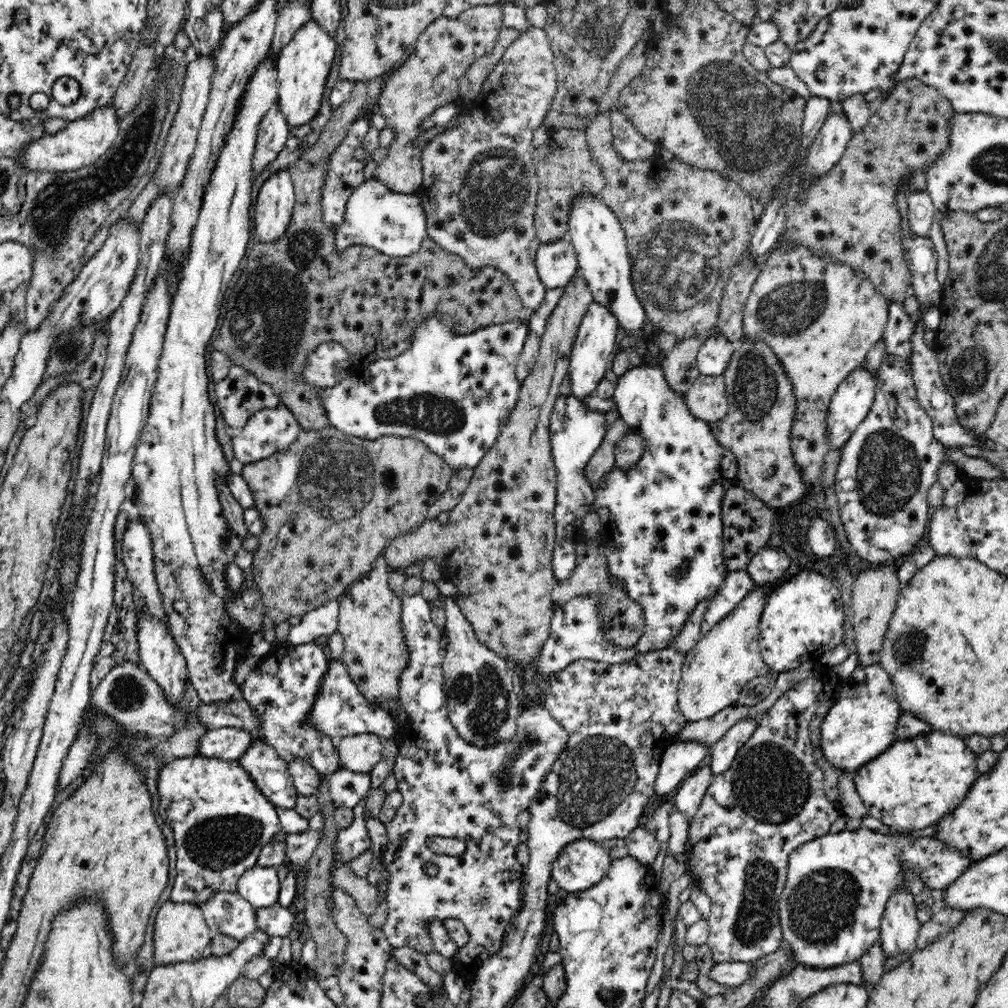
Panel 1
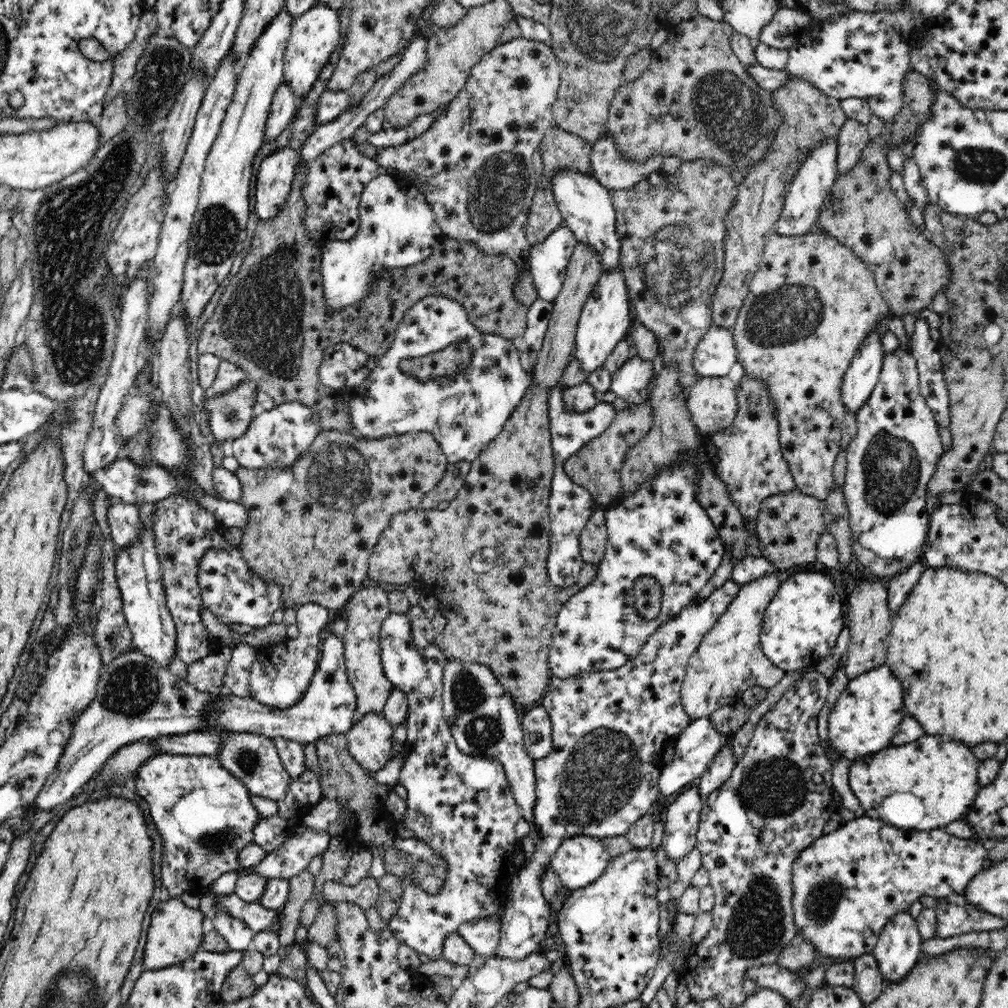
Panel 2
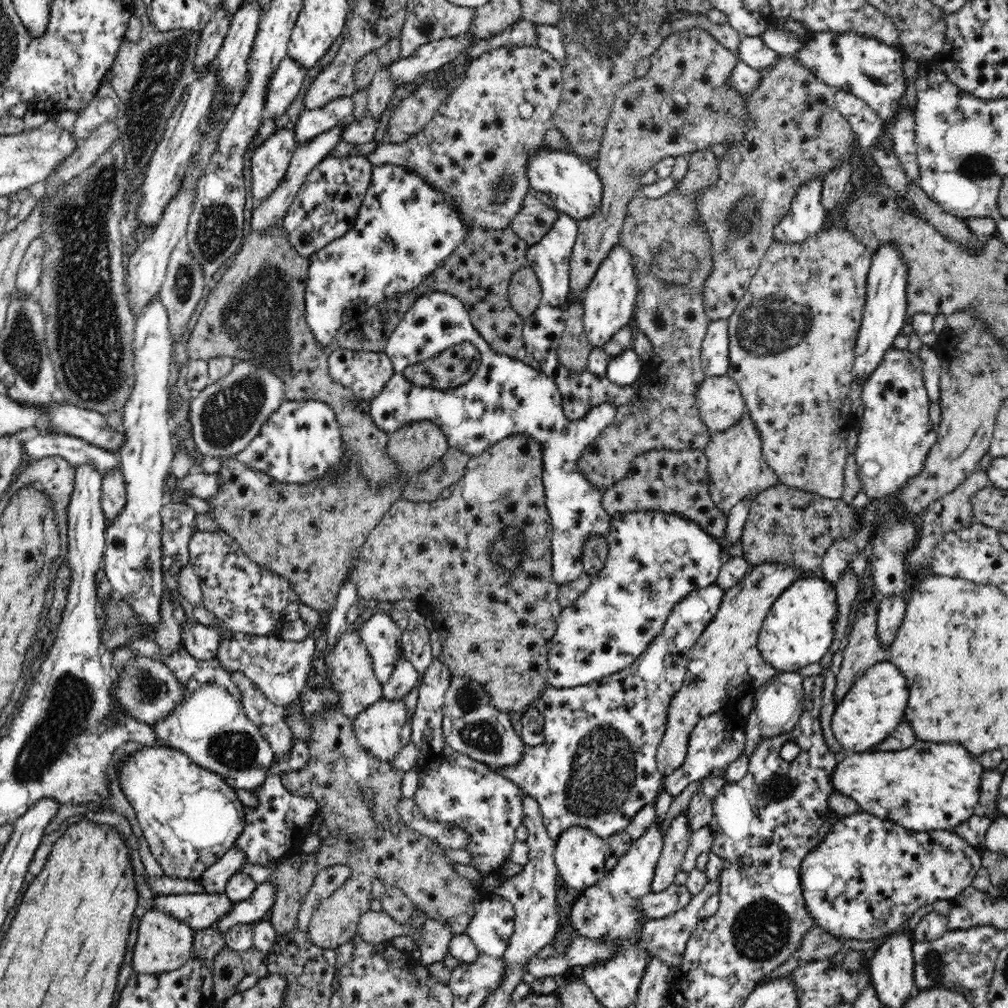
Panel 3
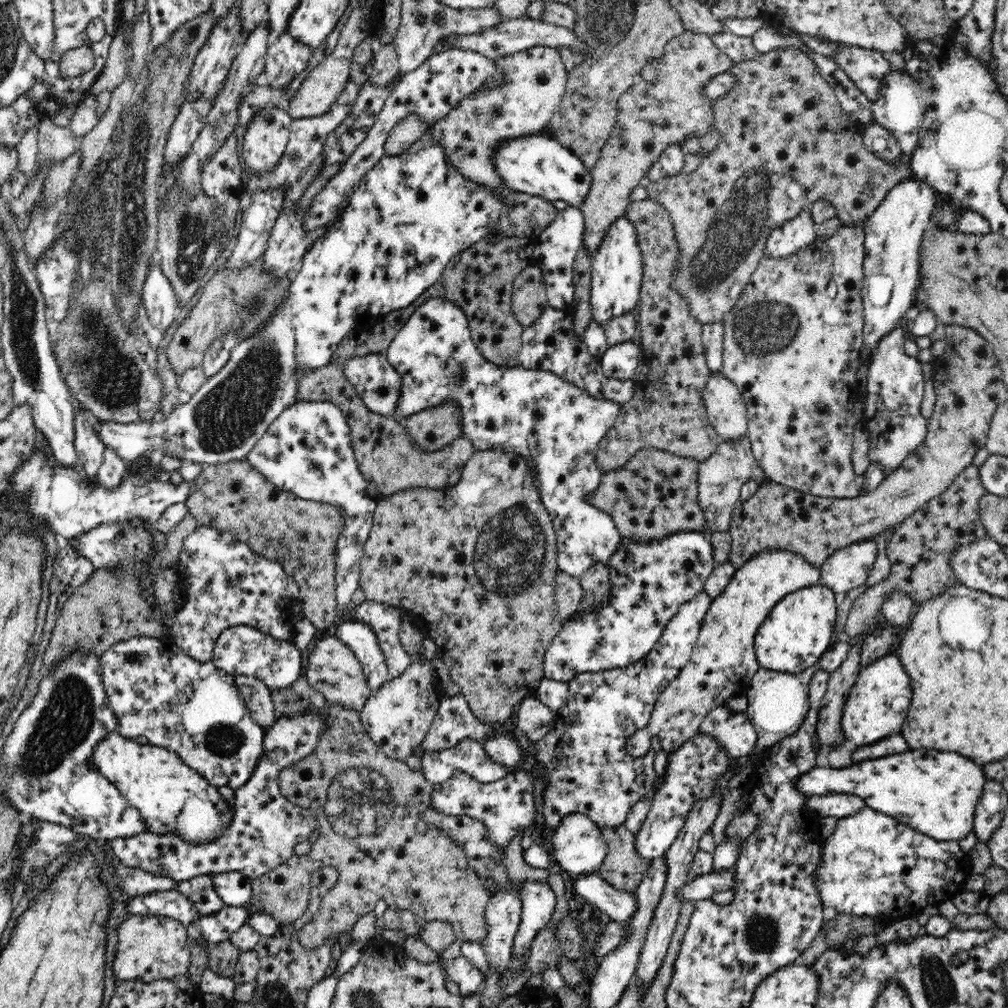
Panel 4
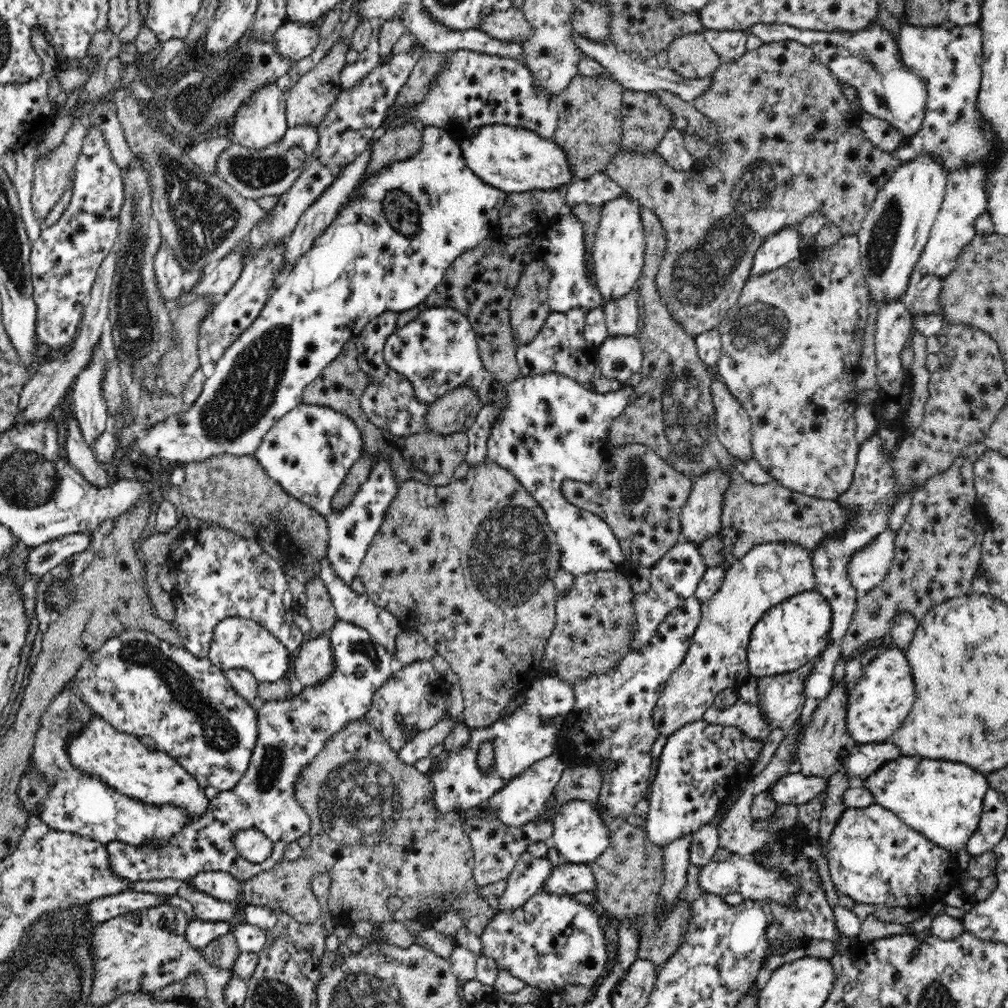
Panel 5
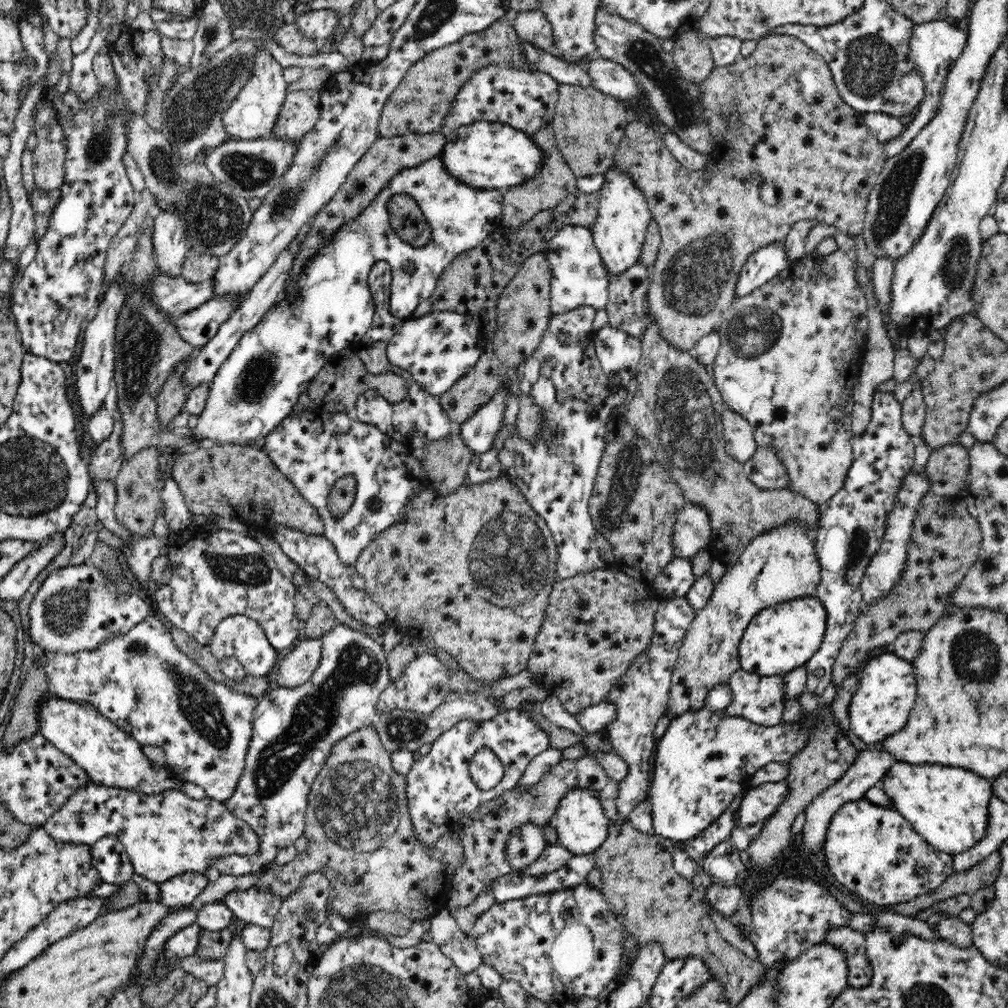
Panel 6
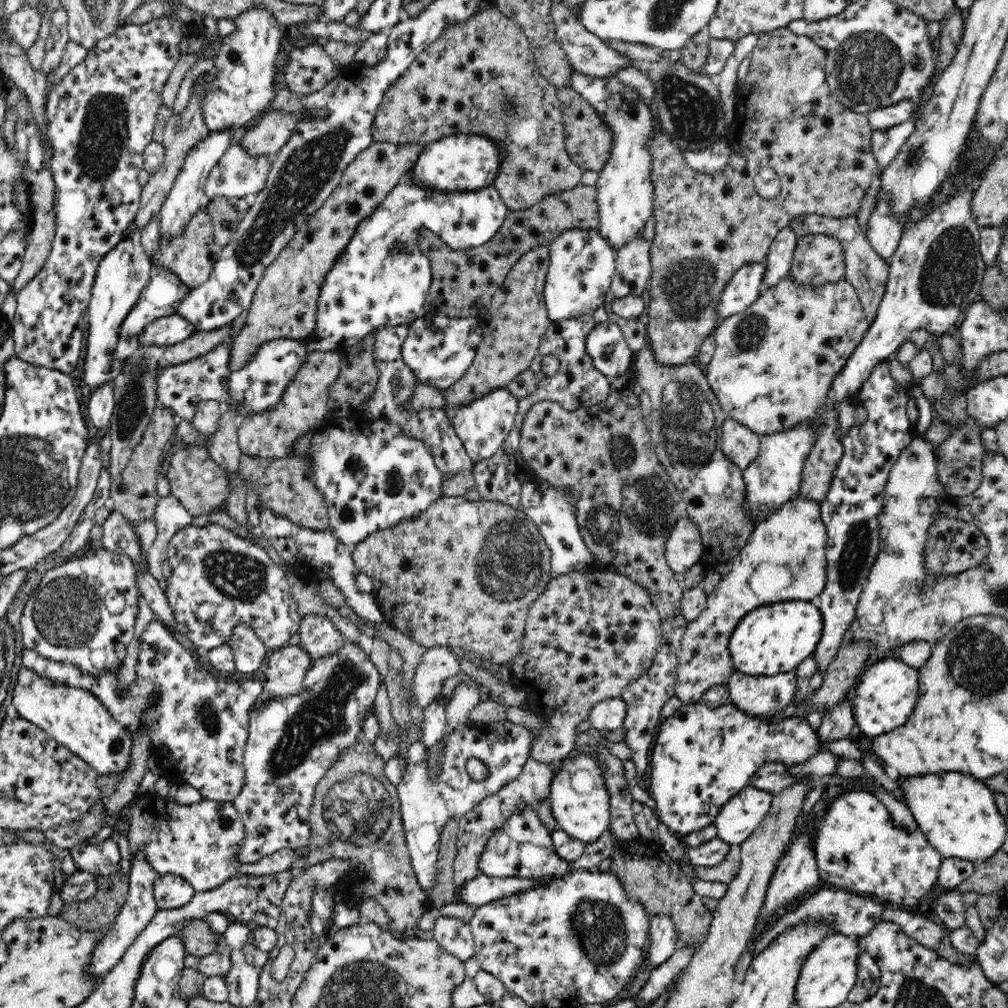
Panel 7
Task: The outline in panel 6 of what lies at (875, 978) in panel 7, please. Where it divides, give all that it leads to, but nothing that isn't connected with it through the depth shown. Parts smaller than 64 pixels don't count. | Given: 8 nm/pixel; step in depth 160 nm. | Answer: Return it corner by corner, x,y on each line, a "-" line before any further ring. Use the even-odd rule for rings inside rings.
840,927
827,932
825,942
839,948
848,963
850,987
861,989
872,980
873,970
866,956
865,933
850,927

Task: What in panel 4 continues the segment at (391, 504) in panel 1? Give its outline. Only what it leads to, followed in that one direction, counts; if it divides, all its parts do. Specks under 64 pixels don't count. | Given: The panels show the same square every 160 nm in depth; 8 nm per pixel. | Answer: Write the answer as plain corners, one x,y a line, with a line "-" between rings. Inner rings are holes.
449,401
439,406
418,411
403,420
413,442
424,450
440,450
463,435
460,405
-
247,458
224,464
203,465
200,474
192,480
192,488
185,505
188,513
199,525
230,531
238,540
247,542
254,552
260,553
268,560
280,563
285,573
295,578
299,586
298,602
304,618
312,622
316,629
328,629
340,616
334,572
334,546
344,526
340,507
304,500
294,493
278,488
257,471

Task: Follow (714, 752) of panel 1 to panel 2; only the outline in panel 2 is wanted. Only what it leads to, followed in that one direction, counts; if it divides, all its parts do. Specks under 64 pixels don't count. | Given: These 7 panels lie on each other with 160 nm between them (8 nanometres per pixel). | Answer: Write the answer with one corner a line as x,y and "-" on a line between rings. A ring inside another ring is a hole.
726,746
722,752
714,757
714,760
707,766
707,769
696,782
696,788
700,793
702,802
706,802
712,791
717,790
731,777
735,767
732,753
731,746

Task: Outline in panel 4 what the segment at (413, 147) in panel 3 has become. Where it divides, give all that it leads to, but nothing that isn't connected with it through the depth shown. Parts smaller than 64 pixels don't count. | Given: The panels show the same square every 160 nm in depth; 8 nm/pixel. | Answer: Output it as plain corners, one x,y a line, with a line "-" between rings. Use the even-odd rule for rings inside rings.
541,44
534,45
532,48
524,48
519,53
501,58
497,61
497,65
502,69
505,83
501,87
494,87
483,93
472,93
454,110
451,110
448,116
440,119
433,130
436,141
440,141
440,145
444,146
446,157
452,167
456,167
462,176
473,180
476,185
484,185
484,187
498,192
504,200
510,190
505,187
491,162
495,154
495,150
492,149
501,141
547,132
553,112
564,96
569,71
565,67
558,48

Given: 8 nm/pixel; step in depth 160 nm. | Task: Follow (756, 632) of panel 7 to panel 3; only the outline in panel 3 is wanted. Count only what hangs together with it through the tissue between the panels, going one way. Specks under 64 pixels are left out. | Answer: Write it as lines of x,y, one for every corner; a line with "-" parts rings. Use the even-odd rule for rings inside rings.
818,575
798,579
792,583
774,602
768,617
763,623
757,648
766,663
770,664
777,672
799,672
802,668
820,663
826,656
828,648
835,638
838,608
835,588

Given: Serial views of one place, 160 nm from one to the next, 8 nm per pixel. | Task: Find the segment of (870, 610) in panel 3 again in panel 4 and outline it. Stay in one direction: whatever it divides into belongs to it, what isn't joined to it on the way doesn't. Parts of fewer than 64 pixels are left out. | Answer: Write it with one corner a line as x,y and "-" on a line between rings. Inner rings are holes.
860,646
849,648
847,658
838,670
831,673
828,688
820,702
818,722
813,731
816,734
817,753
821,747
828,747
830,752
850,746
841,727
843,710
855,685
860,669

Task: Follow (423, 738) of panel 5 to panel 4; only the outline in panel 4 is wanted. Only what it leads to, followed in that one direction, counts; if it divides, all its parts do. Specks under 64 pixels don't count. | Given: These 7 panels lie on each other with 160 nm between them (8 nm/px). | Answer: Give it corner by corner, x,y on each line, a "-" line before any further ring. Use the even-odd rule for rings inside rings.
464,695
446,696
442,698
433,723
422,743
414,750
414,755
442,751
469,737
482,744
491,735
496,735
498,728
498,724
480,723

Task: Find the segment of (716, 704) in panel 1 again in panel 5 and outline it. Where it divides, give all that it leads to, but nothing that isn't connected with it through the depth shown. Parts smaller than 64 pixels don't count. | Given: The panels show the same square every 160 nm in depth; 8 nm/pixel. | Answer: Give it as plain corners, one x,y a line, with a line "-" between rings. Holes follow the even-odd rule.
774,541
753,546
743,557
730,565
724,573
722,584
716,594
701,607
701,618
686,656
680,667
670,676
660,693
653,710
653,721
659,734
671,736
680,726
700,720
707,708
724,688
738,687
751,675
746,661
746,650
754,626
772,607
778,606
788,597
812,591
815,588
815,572
811,552
795,542

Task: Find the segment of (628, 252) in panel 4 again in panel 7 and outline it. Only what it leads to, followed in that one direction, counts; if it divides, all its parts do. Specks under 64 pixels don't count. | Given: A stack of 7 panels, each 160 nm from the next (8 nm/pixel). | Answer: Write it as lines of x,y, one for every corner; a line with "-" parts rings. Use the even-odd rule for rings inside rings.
574,71
569,86
592,105
612,134
611,154
599,172
594,190
600,221
598,229
610,246
617,250
643,232
646,221
653,216
656,196
651,179
652,155
648,144
656,134
661,133
660,124
652,105
646,104
615,75
596,78

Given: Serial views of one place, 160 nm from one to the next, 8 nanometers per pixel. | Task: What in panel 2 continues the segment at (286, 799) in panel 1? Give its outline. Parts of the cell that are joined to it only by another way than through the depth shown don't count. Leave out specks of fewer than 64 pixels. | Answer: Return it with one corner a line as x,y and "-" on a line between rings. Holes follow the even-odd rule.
209,712
208,716
206,716
206,724
204,725
206,725
206,728
203,728
202,726
202,730
196,731
219,734
219,736
222,738
223,744
222,747
214,754
214,756
216,756
216,759
220,761
220,765
222,765
224,769
228,770
233,777
240,779
240,781
246,785
248,792
272,801
284,798
286,788
288,788
288,784
290,784
290,775
284,768
284,765
277,754
277,749
270,738
262,737
258,734
250,734
249,732
234,732
233,730
225,730
225,728
217,728
217,726
213,726
213,724
211,724
211,720
209,720

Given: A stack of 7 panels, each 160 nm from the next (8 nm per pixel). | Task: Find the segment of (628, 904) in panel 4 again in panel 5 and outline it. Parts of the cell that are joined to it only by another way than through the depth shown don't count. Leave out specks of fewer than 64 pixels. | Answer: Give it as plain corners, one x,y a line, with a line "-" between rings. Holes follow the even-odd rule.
566,862
553,868
541,890
550,894
575,895
584,890
592,892
596,888
590,864

